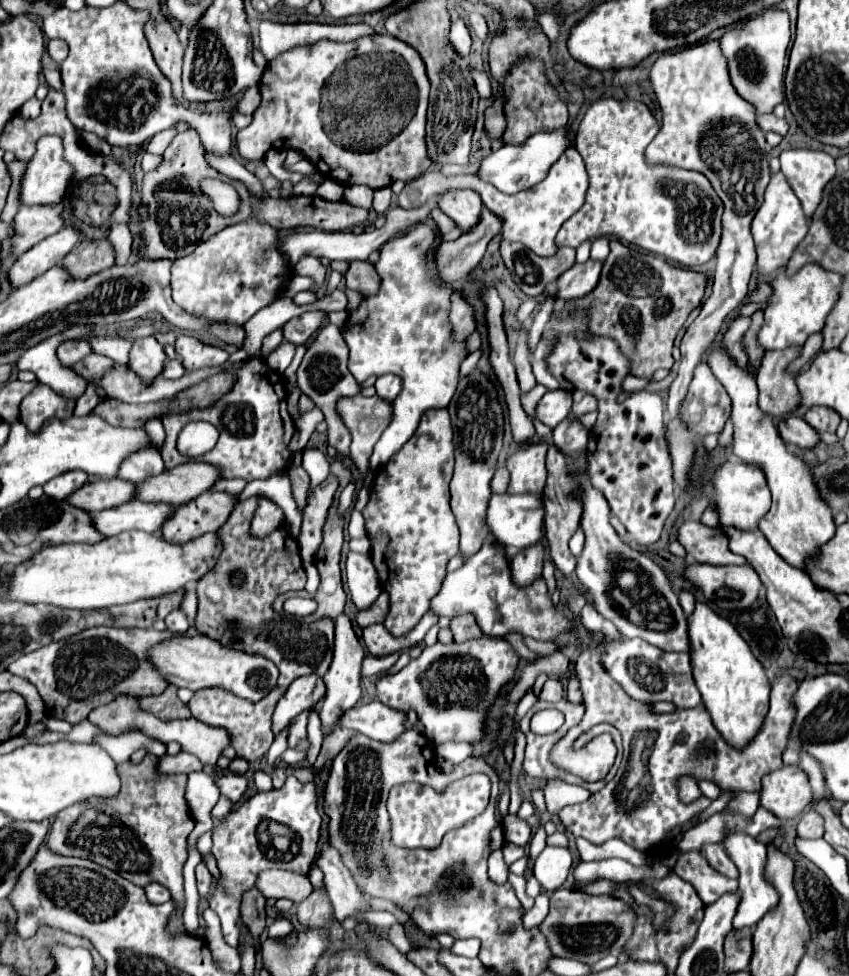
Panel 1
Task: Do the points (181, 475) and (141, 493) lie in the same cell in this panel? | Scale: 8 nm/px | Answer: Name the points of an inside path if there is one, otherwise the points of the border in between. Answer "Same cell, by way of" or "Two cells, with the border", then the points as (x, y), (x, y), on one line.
Same cell, by way of (168, 494)

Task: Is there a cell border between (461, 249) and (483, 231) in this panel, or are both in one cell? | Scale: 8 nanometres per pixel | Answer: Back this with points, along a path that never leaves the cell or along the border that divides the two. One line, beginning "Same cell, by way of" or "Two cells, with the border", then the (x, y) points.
Same cell, by way of (470, 239)

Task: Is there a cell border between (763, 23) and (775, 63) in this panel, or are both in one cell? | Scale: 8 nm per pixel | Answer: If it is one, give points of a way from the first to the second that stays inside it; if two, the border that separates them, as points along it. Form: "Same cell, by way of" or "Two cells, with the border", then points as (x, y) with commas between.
Same cell, by way of (764, 43)

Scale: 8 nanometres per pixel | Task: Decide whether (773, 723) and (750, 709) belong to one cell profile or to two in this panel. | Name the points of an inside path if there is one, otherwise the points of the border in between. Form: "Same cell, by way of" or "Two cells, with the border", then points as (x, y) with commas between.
Two cells, with the border (739, 749), (747, 746), (748, 742), (756, 736), (757, 731), (762, 727), (764, 718), (769, 710), (771, 681)

